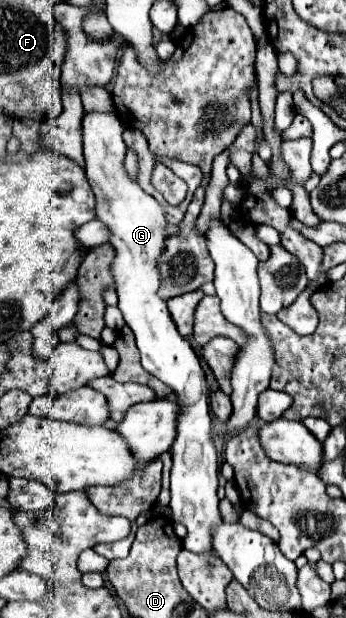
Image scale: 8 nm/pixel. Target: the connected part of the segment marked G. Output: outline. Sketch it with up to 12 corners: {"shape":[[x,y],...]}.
{"shape":[[85,113],[85,173],[141,365],[181,407],[171,513],[213,551],[217,453],[199,355],[157,295],[167,213],[125,171],[123,123]]}

